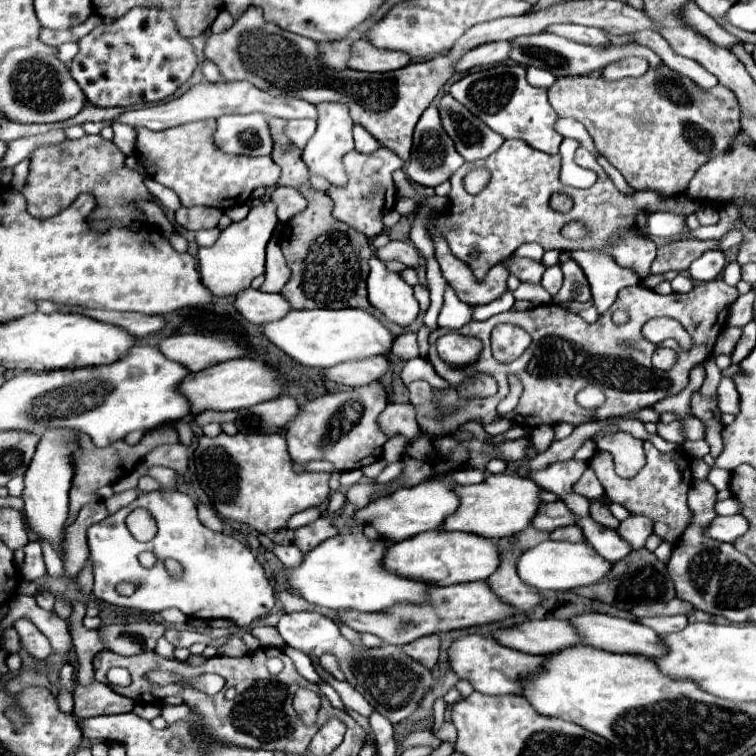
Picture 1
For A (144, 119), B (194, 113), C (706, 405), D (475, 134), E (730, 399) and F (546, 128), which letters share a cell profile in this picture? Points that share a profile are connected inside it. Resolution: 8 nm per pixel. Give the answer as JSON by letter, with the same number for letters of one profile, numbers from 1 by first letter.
{"A":1,"B":1,"C":2,"D":3,"E":4,"F":5}

